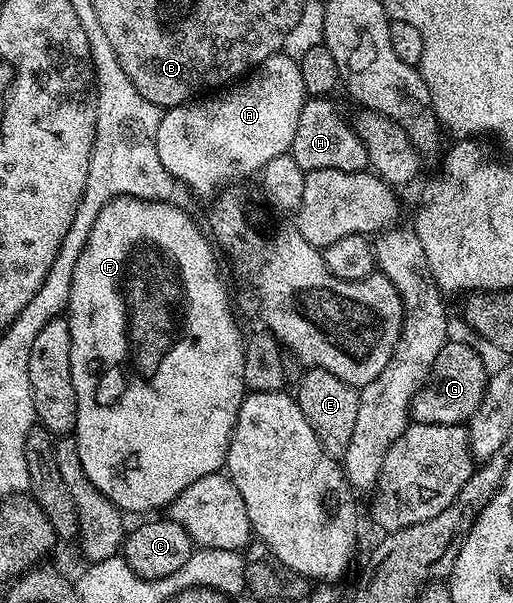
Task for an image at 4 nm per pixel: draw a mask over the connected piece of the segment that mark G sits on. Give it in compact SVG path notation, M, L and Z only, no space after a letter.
M449 340L437 352L437 360L433 360L433 368L427 379L416 390L409 418L411 422L421 424L449 424L458 426L471 421L483 399L487 387L489 369L483 363L483 358L471 346L463 342Z

